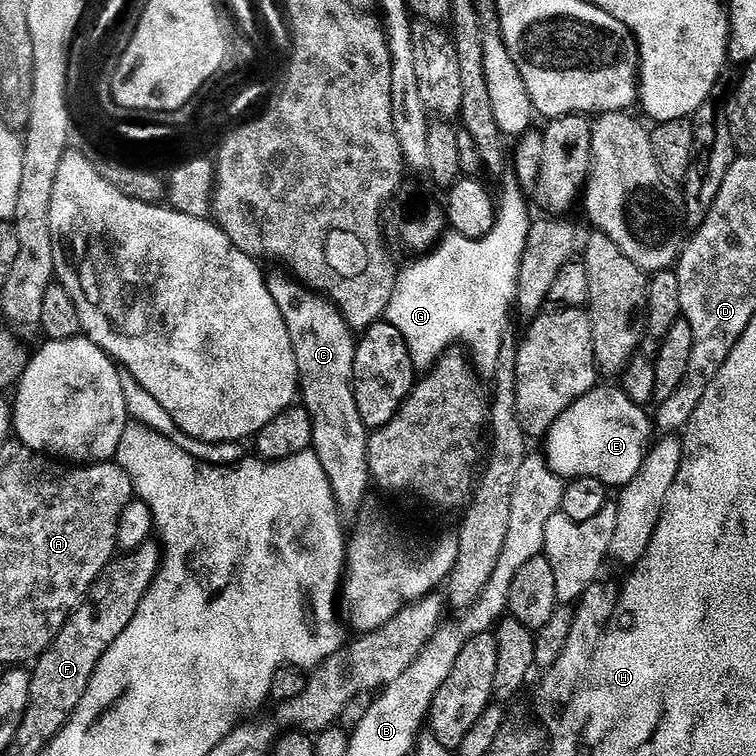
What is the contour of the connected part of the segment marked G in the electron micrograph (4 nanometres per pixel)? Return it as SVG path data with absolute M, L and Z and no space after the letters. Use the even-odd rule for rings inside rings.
M511 170L505 171L502 177L502 183L505 184L504 193L498 196L498 207L496 209L496 232L502 234L504 232L504 248L484 248L488 246L478 246L478 242L474 238L462 238L462 234L452 232L445 235L431 250L423 253L408 269L399 273L396 281L396 289L390 298L390 306L386 313L387 323L393 324L398 330L398 334L402 334L402 338L406 338L406 346L410 350L410 358L421 369L428 369L435 364L436 359L441 356L444 351L447 351L451 346L457 345L462 340L466 345L467 351L470 353L470 359L477 372L481 377L491 378L496 375L496 367L498 366L498 353L502 350L502 338L509 335L510 328L508 328L508 319L511 318L512 312L514 316L514 305L516 302L516 291L518 290L518 270L522 262L522 254L526 250L526 238L532 229L532 222L534 219L533 213L528 213L528 204L526 201L526 194L520 188L519 182L516 180L516 175Z

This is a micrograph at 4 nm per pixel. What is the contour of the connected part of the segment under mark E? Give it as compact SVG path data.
M618 386L591 388L556 419L543 441L543 455L552 471L565 481L598 478L609 489L619 490L642 470L642 462L654 443L654 420L644 412Z

